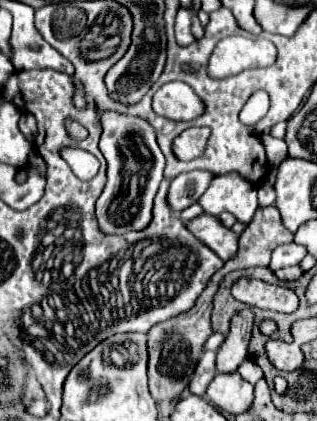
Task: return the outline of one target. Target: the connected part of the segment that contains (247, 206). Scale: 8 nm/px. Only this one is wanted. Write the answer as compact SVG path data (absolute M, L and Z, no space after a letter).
M237 171L215 177L215 183L203 193L199 205L209 215L229 211L241 223L249 223L257 211L257 185L239 175Z

